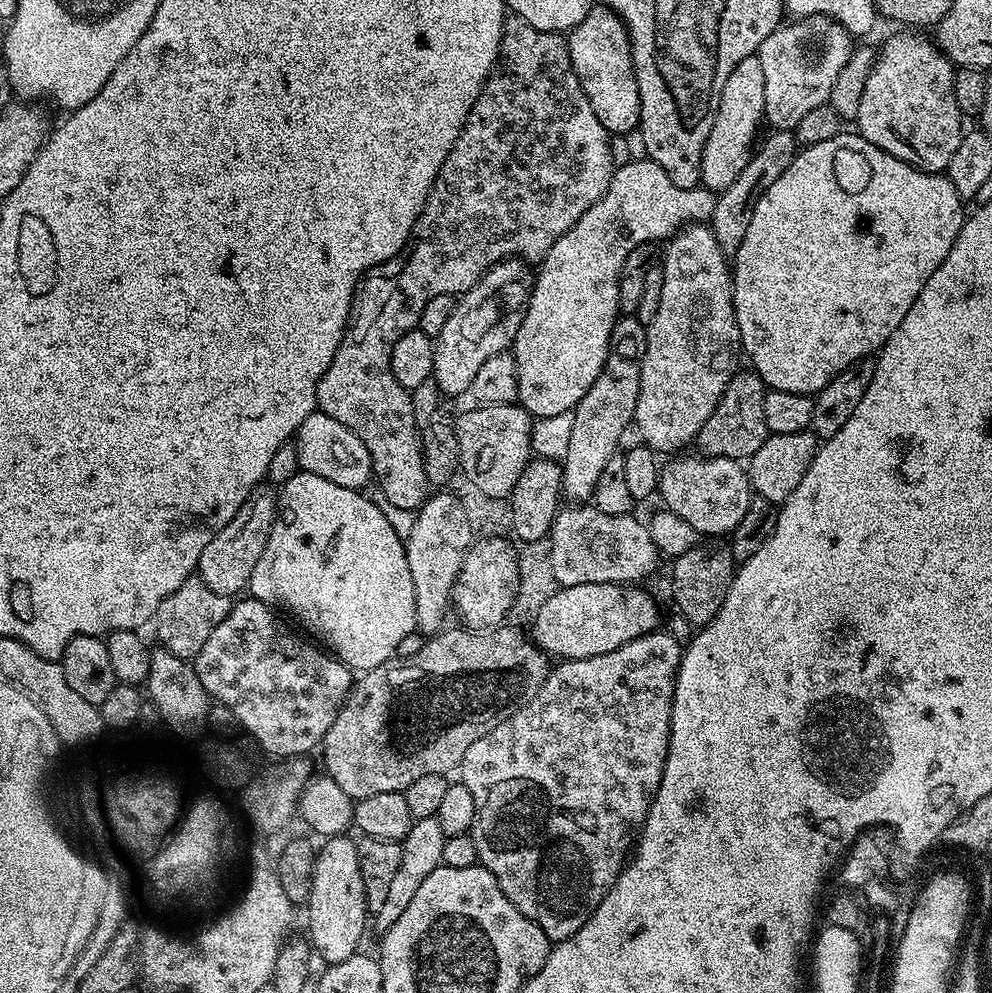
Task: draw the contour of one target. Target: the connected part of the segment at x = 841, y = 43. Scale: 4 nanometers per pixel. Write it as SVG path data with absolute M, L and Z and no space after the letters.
M806 16L788 23L775 28L766 42L762 42L758 53L762 75L766 77L764 119L776 130L791 129L814 106L827 104L834 81L852 56L854 47L853 36L828 16Z

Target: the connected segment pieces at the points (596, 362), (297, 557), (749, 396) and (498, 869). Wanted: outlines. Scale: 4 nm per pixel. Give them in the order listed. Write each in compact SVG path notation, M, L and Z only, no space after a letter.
M629 159L613 171L610 186L554 246L550 246L544 259L539 261L534 276L532 291L528 298L528 309L524 312L522 326L516 335L514 355L516 373L520 375L518 403L534 418L550 414L566 414L573 411L578 402L594 386L594 378L602 370L608 357L610 334L621 315L618 306L618 282L630 250L649 242L664 242L681 231L685 225L711 221L716 205L717 193L703 186L683 188L674 186L654 161Z
M296 472L279 489L274 526L247 586L251 599L293 612L313 632L313 637L321 636L347 668L360 674L393 659L398 642L417 631L414 582L404 557L404 540L386 522L386 514L364 494L355 488L326 482L318 474Z
M737 371L730 378L728 389L720 395L718 406L714 406L714 414L706 418L702 430L696 435L695 447L700 447L697 449L705 456L721 456L741 462L747 461L770 435L766 426L765 391L766 385L757 372Z
M657 630L642 638L634 638L618 650L610 650L610 654L598 654L594 658L581 660L566 660L549 671L546 682L506 722L494 726L490 734L478 738L470 750L466 750L466 758L462 758L458 769L459 779L474 794L474 810L476 817L472 823L471 838L478 850L478 861L502 886L502 894L518 906L530 922L534 922L546 934L549 942L559 942L570 938L594 914L594 910L606 898L606 894L620 877L626 863L626 857L637 839L638 833L644 827L644 819L652 805L658 786L662 782L662 770L666 766L668 739L672 733L672 699L676 693L676 675L680 669L682 644L679 644L670 633Z

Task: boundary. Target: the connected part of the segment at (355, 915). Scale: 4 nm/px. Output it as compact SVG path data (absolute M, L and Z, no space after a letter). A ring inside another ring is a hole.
M351 835L333 836L323 841L316 854L316 869L314 870L314 890L310 890L310 898L306 905L308 911L308 932L312 935L311 947L315 955L324 959L325 965L337 964L346 958L357 955L361 951L360 939L364 936L364 923L369 923L370 913L366 894L362 886L362 870L358 862L357 841L351 840Z

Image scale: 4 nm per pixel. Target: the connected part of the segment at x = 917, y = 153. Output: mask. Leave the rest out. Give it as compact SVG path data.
M900 30L897 36L892 36L884 44L884 49L879 49L875 64L872 65L872 73L870 78L866 78L866 90L862 90L862 102L858 102L858 114L854 121L855 127L858 129L859 135L869 140L874 146L878 146L882 150L886 150L886 154L890 154L894 158L898 158L907 164L915 164L916 167L922 169L923 172L943 173L948 167L950 158L954 154L954 150L958 150L960 145L960 137L962 135L962 117L958 110L958 102L954 102L954 65L939 47L931 39L928 40L927 35L921 34L916 30Z

